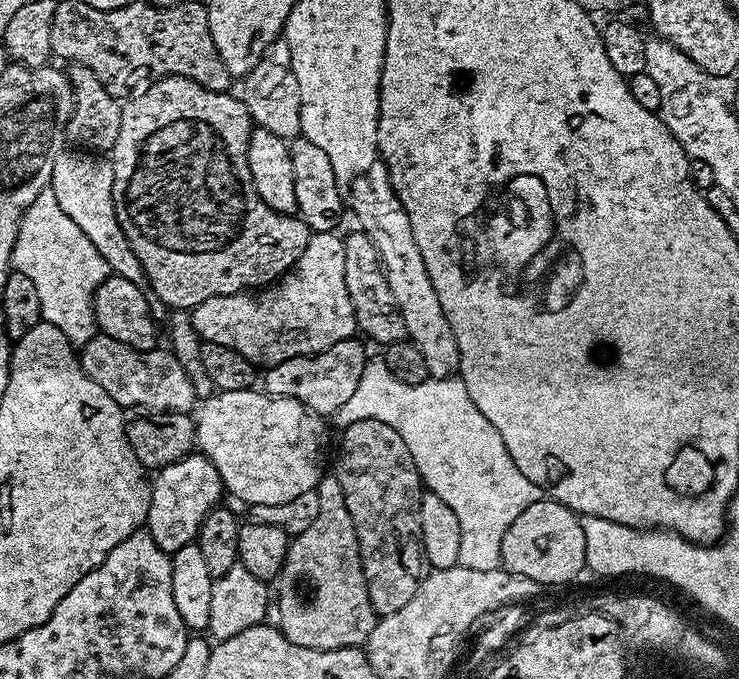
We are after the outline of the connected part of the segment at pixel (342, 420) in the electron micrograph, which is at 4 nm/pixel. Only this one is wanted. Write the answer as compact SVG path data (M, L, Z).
M383 358L369 359L358 382L358 390L354 390L353 396L343 406L338 406L335 420L340 430L363 420L386 422L386 426L398 430L398 434L402 434L402 442L406 442L406 447L410 449L410 458L414 458L418 466L423 487L431 495L442 498L442 502L446 502L446 506L450 506L458 517L458 526L462 530L462 546L458 549L459 567L470 570L501 567L502 538L506 538L506 530L510 530L514 518L518 518L526 506L534 506L534 502L542 498L542 493L534 482L530 482L530 478L526 478L526 474L518 470L518 466L514 466L514 458L510 458L510 450L506 450L502 434L498 434L494 425L483 416L482 410L474 406L470 390L466 390L459 375L441 380L429 378L421 384L407 384L390 374Z

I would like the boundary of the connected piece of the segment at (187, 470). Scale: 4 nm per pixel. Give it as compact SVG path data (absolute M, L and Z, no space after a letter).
M201 454L187 456L161 468L155 476L151 481L152 497L146 530L164 552L171 554L197 539L208 512L221 503L221 480L215 466Z

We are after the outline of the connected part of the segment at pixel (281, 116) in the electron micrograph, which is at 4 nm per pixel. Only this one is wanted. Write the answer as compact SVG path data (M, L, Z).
M284 39L275 40L270 44L263 58L255 64L254 70L243 77L241 84L243 90L240 98L247 106L252 121L257 127L270 130L272 134L278 134L279 137L287 140L295 139L301 133L301 95L290 62L289 44Z

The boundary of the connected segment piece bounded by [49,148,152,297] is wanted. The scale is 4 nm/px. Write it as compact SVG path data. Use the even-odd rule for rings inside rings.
M66 148L60 151L54 160L49 187L54 190L58 206L77 223L99 256L106 259L109 271L113 275L126 278L128 282L133 282L142 294L151 297L152 287L149 279L145 277L138 256L134 254L129 239L121 230L117 212L114 210L113 182L114 170L111 159L86 150Z

